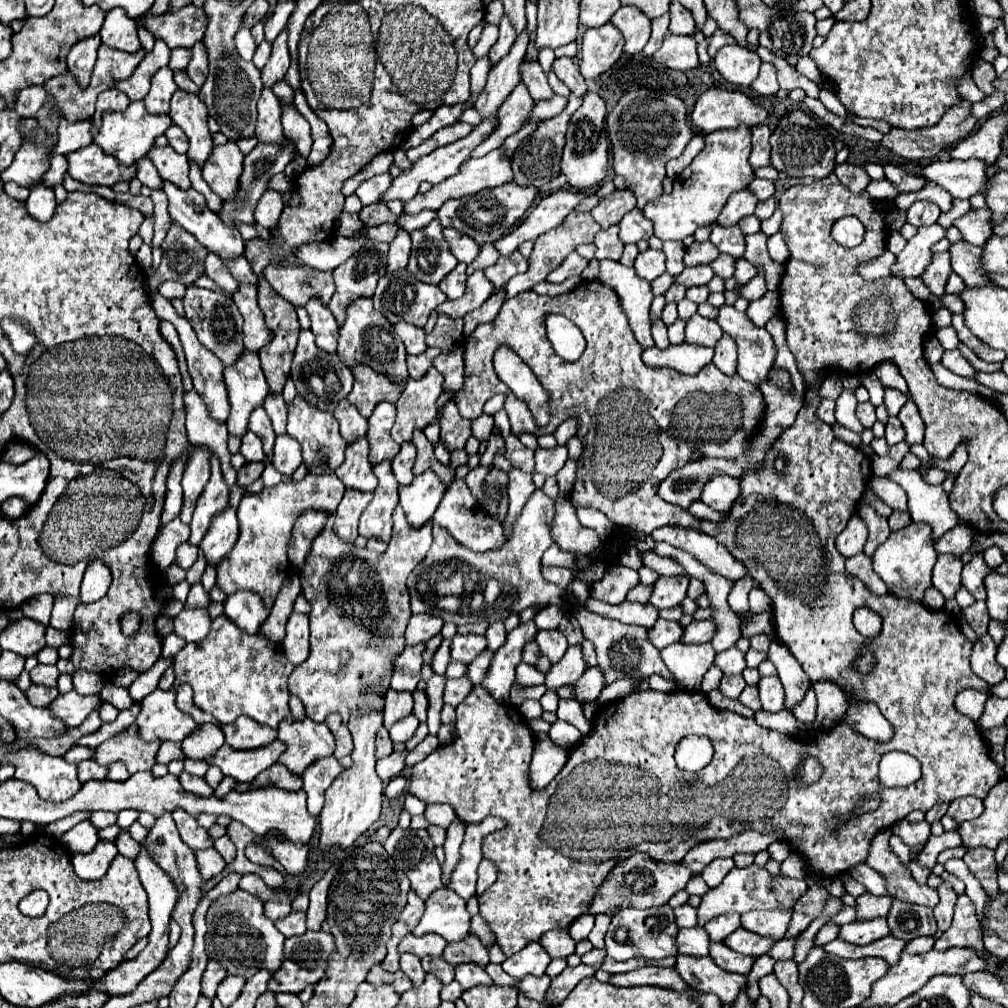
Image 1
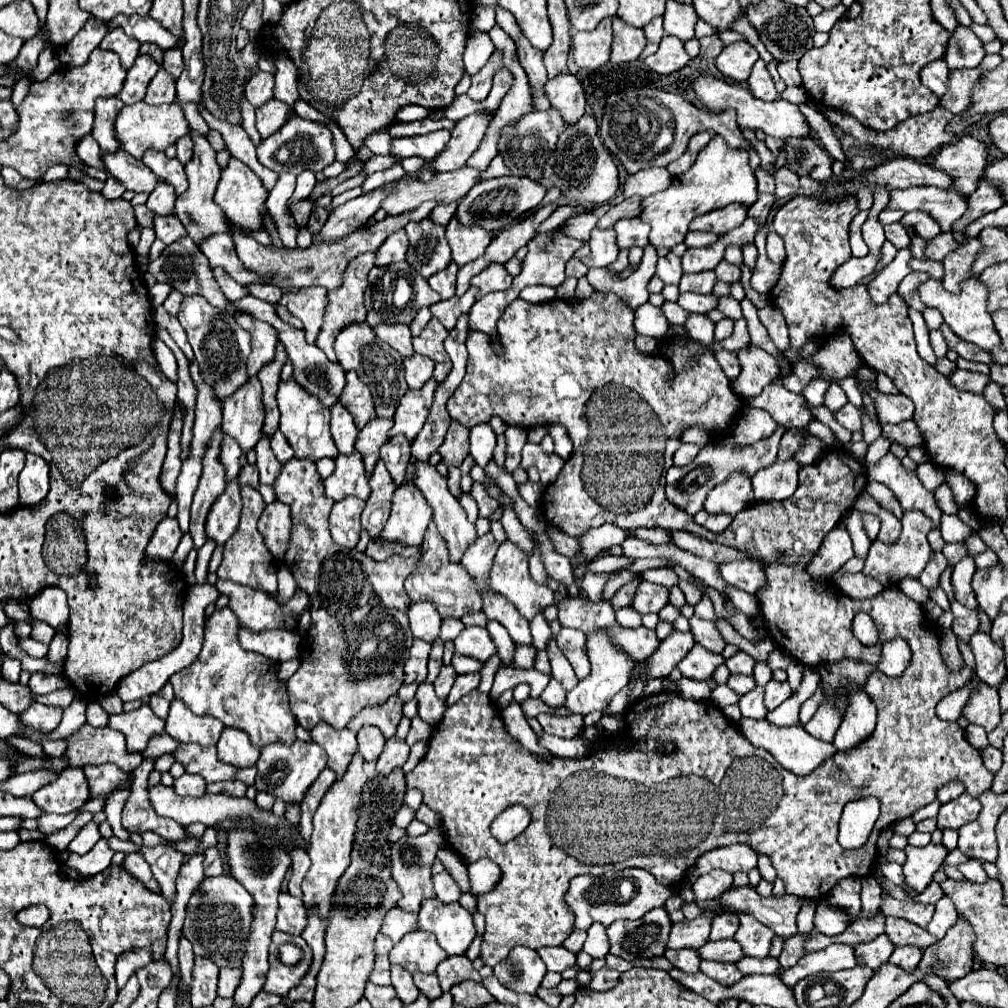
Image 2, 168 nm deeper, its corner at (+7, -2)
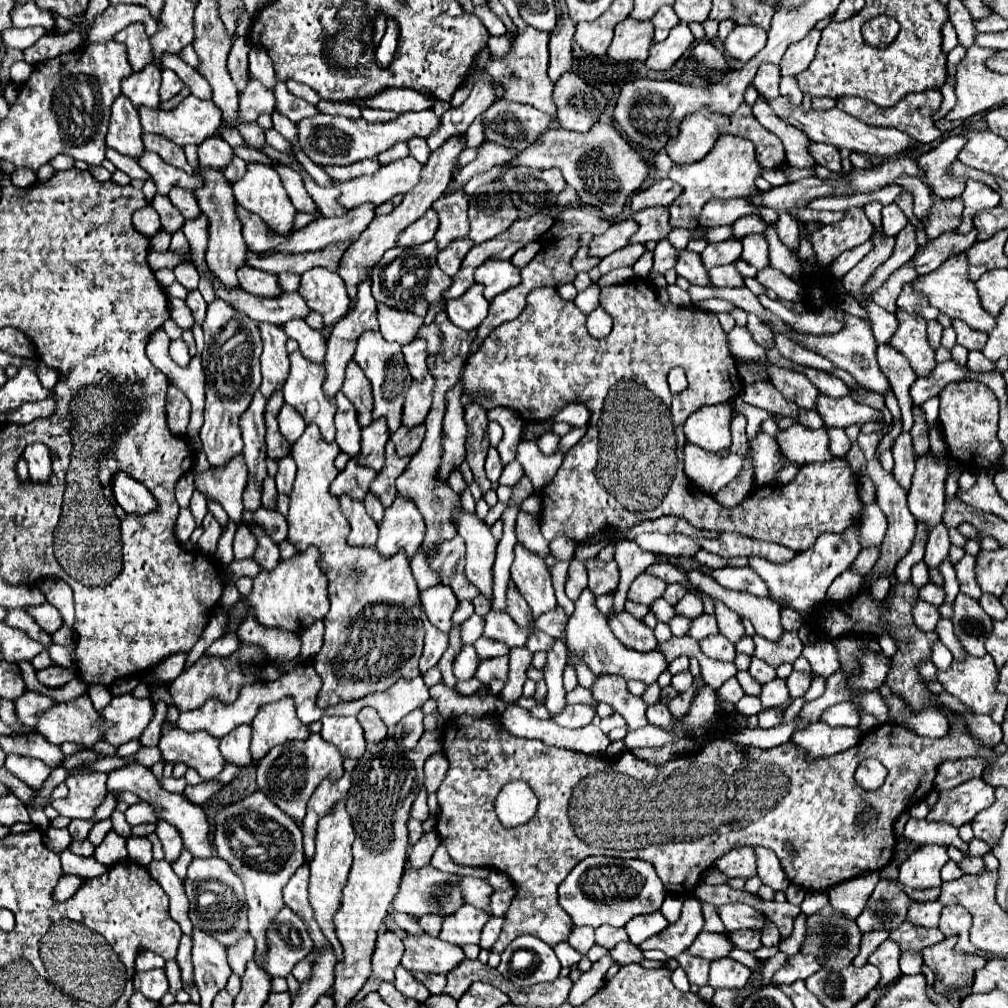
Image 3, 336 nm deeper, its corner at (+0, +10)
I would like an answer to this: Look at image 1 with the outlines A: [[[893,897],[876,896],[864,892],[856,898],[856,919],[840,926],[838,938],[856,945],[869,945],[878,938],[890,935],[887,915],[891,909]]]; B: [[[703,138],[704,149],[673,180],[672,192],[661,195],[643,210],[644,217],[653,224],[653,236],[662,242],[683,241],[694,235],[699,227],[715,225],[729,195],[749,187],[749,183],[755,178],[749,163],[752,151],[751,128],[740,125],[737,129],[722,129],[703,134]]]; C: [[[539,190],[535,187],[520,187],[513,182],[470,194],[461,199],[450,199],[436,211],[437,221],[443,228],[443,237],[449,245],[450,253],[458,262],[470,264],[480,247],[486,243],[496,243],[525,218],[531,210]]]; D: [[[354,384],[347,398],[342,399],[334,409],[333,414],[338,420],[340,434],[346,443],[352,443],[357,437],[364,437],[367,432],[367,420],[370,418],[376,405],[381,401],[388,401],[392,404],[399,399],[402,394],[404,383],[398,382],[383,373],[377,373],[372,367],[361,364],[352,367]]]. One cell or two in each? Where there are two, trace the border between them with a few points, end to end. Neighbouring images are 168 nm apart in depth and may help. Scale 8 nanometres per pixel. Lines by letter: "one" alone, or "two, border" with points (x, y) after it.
A: two, border (886, 917), (875, 916), (870, 919), (856, 919)
B: one
C: two, border (443, 228), (456, 228), (471, 237), (480, 246)
D: two, border (347, 398), (357, 408), (367, 419)

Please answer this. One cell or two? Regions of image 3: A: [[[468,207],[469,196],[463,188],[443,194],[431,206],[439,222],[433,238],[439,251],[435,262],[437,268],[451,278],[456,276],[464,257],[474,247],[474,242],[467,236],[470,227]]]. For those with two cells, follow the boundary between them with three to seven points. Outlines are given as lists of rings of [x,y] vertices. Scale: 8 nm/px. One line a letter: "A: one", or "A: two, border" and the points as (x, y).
A: two, border (467, 236), (454, 239), (439, 252)

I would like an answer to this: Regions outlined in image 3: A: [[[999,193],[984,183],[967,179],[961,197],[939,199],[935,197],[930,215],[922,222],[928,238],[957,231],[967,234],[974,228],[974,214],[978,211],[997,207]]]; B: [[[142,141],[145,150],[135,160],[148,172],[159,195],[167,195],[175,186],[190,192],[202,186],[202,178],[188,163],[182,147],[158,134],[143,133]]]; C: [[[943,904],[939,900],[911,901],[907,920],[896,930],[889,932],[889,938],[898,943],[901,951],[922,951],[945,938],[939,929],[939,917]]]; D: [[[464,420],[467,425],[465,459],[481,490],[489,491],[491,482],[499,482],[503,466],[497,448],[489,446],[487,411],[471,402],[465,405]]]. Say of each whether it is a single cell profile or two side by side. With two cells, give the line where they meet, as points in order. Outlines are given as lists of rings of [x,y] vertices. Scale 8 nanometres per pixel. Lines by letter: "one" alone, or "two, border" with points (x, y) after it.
A: two, border (961, 197), (962, 212), (957, 230)
B: two, border (145, 150), (153, 150), (170, 165), (181, 168), (188, 173), (194, 172)
C: two, border (907, 920), (915, 925), (938, 928)
D: two, border (489, 446), (485, 454), (483, 468), (486, 476), (491, 481)

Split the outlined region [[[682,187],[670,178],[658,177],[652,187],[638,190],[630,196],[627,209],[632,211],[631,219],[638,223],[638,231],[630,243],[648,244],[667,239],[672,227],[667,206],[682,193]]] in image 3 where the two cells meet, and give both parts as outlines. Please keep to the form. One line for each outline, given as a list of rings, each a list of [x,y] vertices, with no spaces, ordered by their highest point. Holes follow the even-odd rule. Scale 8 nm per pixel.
[[[658,177],[652,187],[638,190],[630,196],[627,209],[634,214],[650,207],[670,206],[682,191],[682,187],[677,183],[673,183],[670,178]]]
[[[667,206],[642,209],[630,217],[638,223],[638,231],[632,235],[630,243],[658,242],[661,239],[667,239],[672,229]]]

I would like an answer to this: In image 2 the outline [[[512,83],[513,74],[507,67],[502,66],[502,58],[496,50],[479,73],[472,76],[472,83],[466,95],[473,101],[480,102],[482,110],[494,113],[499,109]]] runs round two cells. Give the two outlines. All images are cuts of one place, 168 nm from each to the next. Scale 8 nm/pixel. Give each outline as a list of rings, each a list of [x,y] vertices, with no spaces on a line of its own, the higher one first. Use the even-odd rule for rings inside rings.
[[[496,50],[479,73],[472,76],[472,83],[466,95],[473,101],[482,102],[487,100],[491,92],[493,76],[500,68],[502,68],[502,58],[500,58],[499,51]]]
[[[502,66],[502,68],[497,69],[496,74],[493,76],[492,88],[487,100],[480,102],[482,110],[489,110],[492,113],[497,111],[512,83],[513,74],[511,74],[507,67]]]

